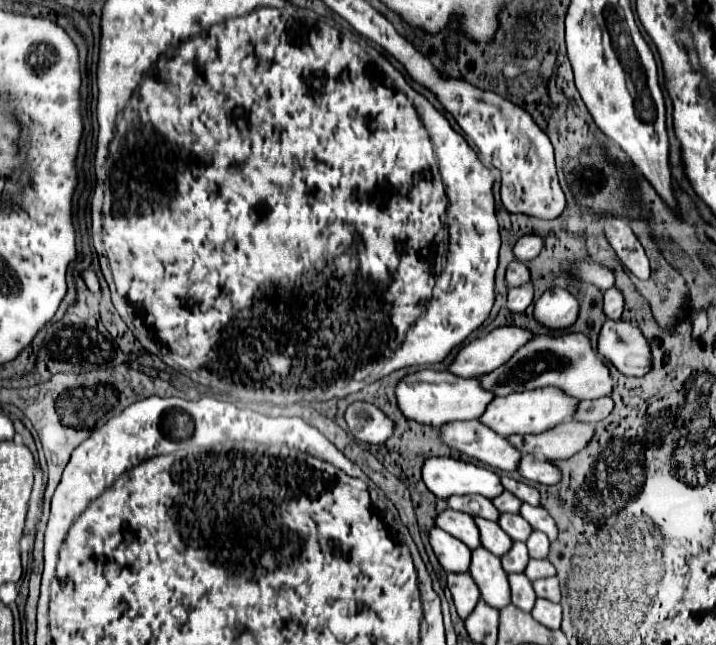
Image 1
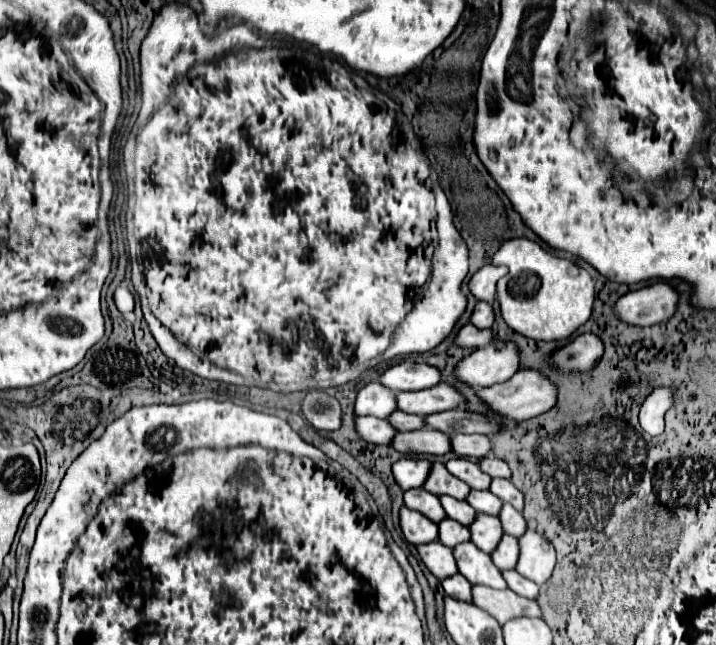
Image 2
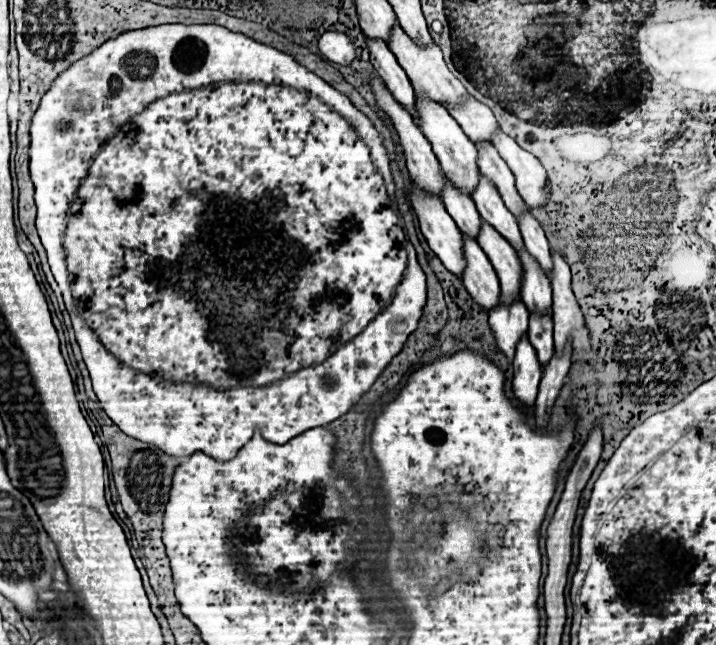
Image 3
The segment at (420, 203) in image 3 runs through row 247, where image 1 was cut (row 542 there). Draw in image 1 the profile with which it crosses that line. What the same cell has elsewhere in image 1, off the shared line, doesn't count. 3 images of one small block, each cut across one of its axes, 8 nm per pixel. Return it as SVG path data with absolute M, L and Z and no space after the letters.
M440 528L430 530L430 546L446 572L468 572L470 548Z

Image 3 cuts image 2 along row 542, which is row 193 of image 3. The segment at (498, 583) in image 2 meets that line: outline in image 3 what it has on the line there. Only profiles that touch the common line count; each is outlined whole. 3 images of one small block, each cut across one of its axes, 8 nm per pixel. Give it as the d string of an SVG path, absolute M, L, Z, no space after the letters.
M416 98L416 108L418 108L418 116L420 116L420 128L422 128L424 136L428 138L428 142L432 144L434 154L438 156L438 160L442 164L442 172L446 174L446 178L450 182L454 182L454 186L458 190L462 190L462 194L472 196L474 186L478 186L478 178L480 178L480 170L476 164L478 162L478 150L474 146L474 142L470 142L470 138L462 132L462 128L448 114L448 110L438 106L436 102L430 102L426 98Z

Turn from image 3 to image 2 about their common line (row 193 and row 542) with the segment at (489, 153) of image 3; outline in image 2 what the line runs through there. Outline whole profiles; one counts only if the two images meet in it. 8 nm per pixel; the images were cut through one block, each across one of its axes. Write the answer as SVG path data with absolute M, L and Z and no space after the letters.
M504 534L500 544L496 546L496 550L490 554L494 564L500 568L500 570L508 570L508 568L514 568L516 562L518 562L518 540L510 534Z

